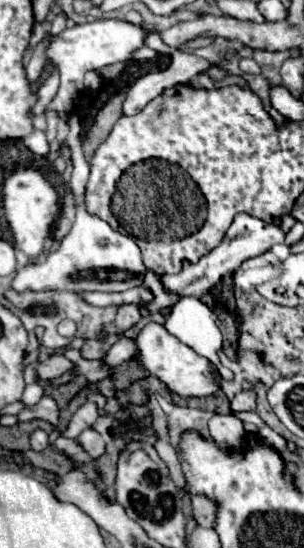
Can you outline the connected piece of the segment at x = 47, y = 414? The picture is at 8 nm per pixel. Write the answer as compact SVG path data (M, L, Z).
M42 397L40 399L40 403L36 403L36 405L32 405L32 407L26 407L20 415L18 415L18 419L20 421L32 421L32 419L42 419L42 421L48 421L54 429L52 429L52 433L58 433L58 429L56 429L56 425L58 425L58 405L56 405L56 401L52 399L52 397Z

